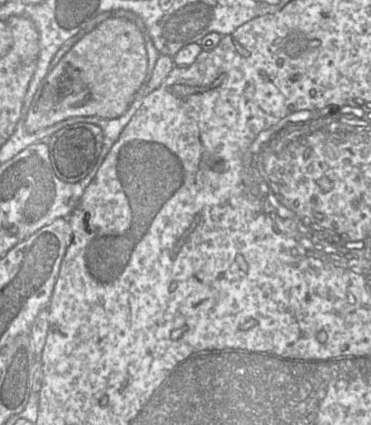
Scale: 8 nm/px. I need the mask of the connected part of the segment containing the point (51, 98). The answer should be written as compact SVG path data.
M121 17L93 19L77 34L77 42L49 71L33 97L25 116L29 133L76 116L120 117L144 84L147 51L142 32L132 21Z

